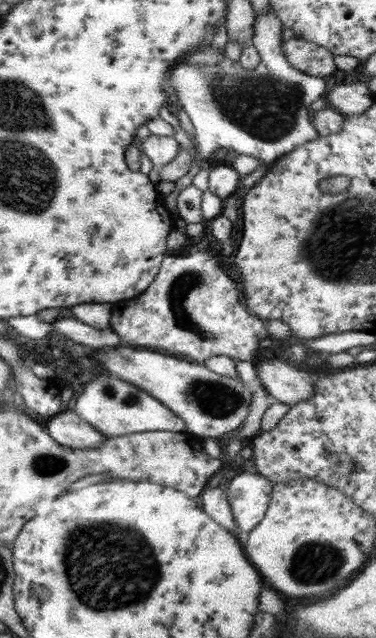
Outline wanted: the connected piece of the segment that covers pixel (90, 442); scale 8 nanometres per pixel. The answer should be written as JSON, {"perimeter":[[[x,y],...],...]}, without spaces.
{"perimeter":[[[64,409],[57,415],[52,416],[47,423],[47,430],[52,439],[73,449],[85,450],[86,448],[100,447],[107,438],[97,432],[93,425],[85,422],[74,411]]]}

